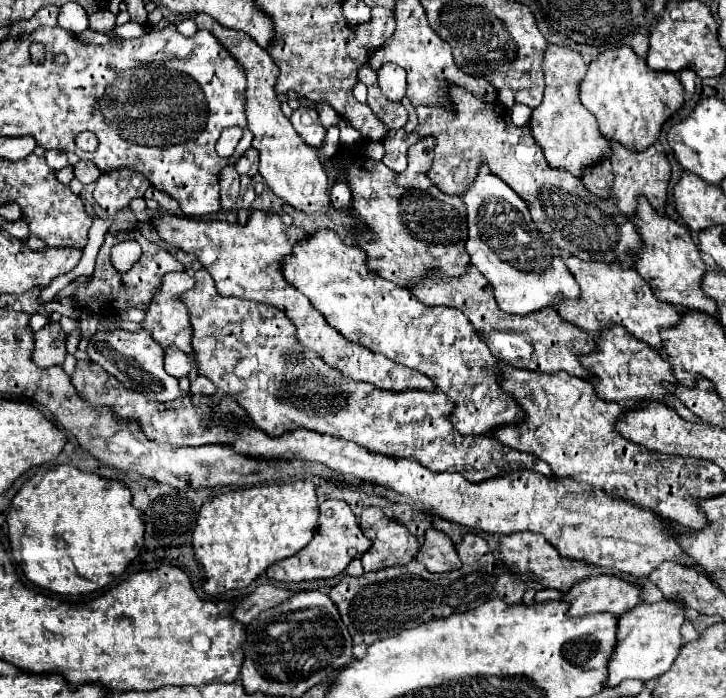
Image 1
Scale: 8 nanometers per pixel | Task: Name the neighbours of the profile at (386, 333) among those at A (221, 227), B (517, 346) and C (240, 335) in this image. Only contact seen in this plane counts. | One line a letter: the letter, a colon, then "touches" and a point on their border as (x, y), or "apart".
A: touches (337, 330)
B: touches (462, 314)
C: touches (451, 422)

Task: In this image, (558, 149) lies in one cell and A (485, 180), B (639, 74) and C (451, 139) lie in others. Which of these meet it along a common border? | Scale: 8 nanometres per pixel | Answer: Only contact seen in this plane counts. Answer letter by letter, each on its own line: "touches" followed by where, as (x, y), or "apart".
A: apart
B: touches (588, 109)
C: touches (546, 158)

